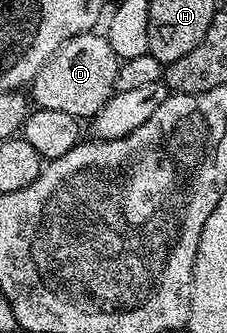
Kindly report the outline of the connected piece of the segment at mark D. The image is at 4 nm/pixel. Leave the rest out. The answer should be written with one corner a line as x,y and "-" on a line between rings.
99,32
78,34
61,47
54,56
44,64
41,72
29,83
29,98
38,108
57,108
57,112
69,112
69,116
80,120
90,120
111,99
117,89
119,80
119,55
113,52
110,37
99,35

